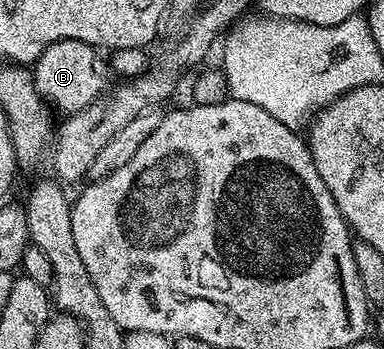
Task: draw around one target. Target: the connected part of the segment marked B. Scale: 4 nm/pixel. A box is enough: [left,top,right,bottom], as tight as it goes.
[32,39,112,113]

